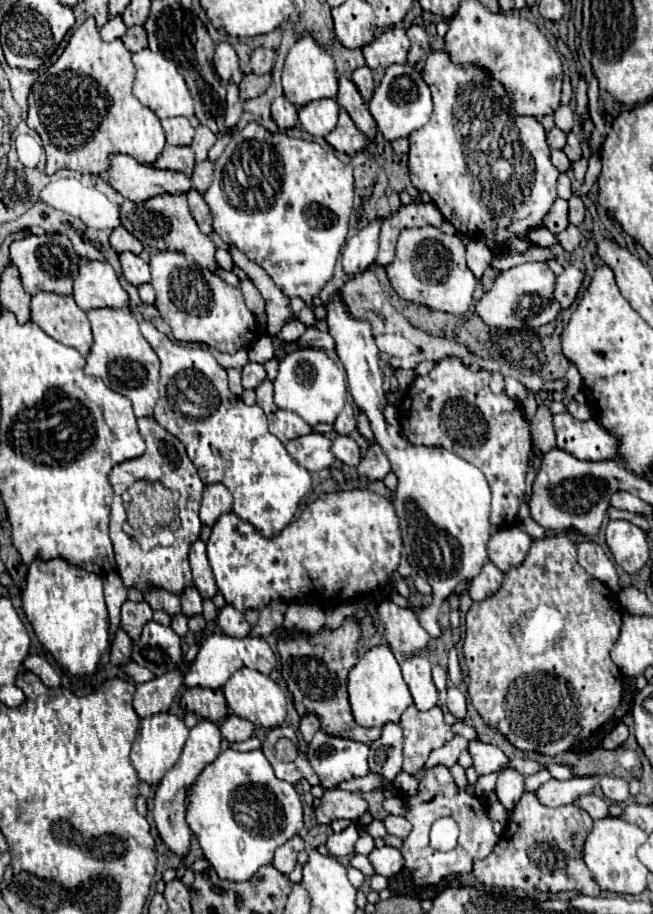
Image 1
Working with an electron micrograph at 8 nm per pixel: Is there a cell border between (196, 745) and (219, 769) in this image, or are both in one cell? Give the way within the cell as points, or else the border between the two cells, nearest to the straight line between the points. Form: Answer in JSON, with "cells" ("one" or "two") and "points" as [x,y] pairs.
{"cells":"two","points":[[186,813],[185,797],[187,797],[189,787],[193,784],[193,781],[196,781],[205,765],[214,761],[222,750]]}

